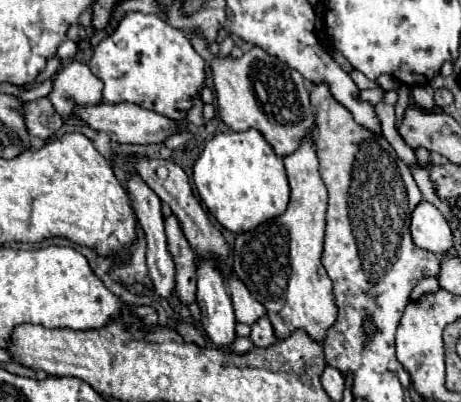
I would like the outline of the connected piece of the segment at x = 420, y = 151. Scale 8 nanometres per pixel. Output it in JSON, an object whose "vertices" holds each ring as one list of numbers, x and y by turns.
{"vertices":[[415,147,413,151,415,151,415,159,417,159,417,165,419,165,419,167,429,167,431,163,435,163,433,153,431,153,429,149,425,149,425,147]]}

